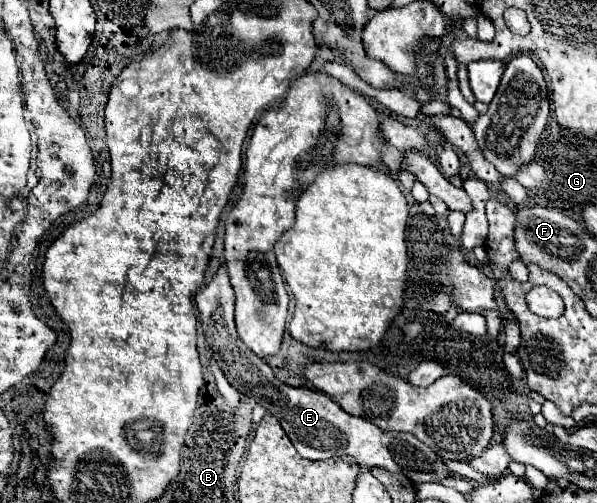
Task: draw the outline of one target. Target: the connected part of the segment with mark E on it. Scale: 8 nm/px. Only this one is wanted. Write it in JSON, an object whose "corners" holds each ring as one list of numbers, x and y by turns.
{"corners":[[220,268,210,284,206,284,196,294,196,306,200,310,202,328,206,336,206,344,212,348,212,358,224,372,226,380,244,396,256,400,264,406,276,420,280,420,284,432,292,440,294,448,300,456,308,460,324,460,332,456,352,456,358,464,380,466,394,474,408,476,414,484,420,482,440,482,450,478,450,470,440,456,434,454,426,444,422,444,416,436,406,432,382,432,378,426,370,424,360,416,352,416,342,410,334,400,330,400,320,390,310,388,294,388,282,384,274,374,268,362,246,348,246,344,238,338,236,322,234,322,234,290,230,286,228,274]]}

